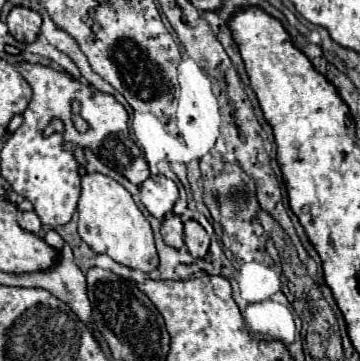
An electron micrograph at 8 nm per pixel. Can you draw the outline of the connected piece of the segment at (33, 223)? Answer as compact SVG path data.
M18 209L18 215L16 215L16 221L18 221L18 225L22 227L22 229L26 229L26 231L30 231L30 233L38 233L40 231L40 219L38 219L38 215L34 213L34 211L20 211Z

